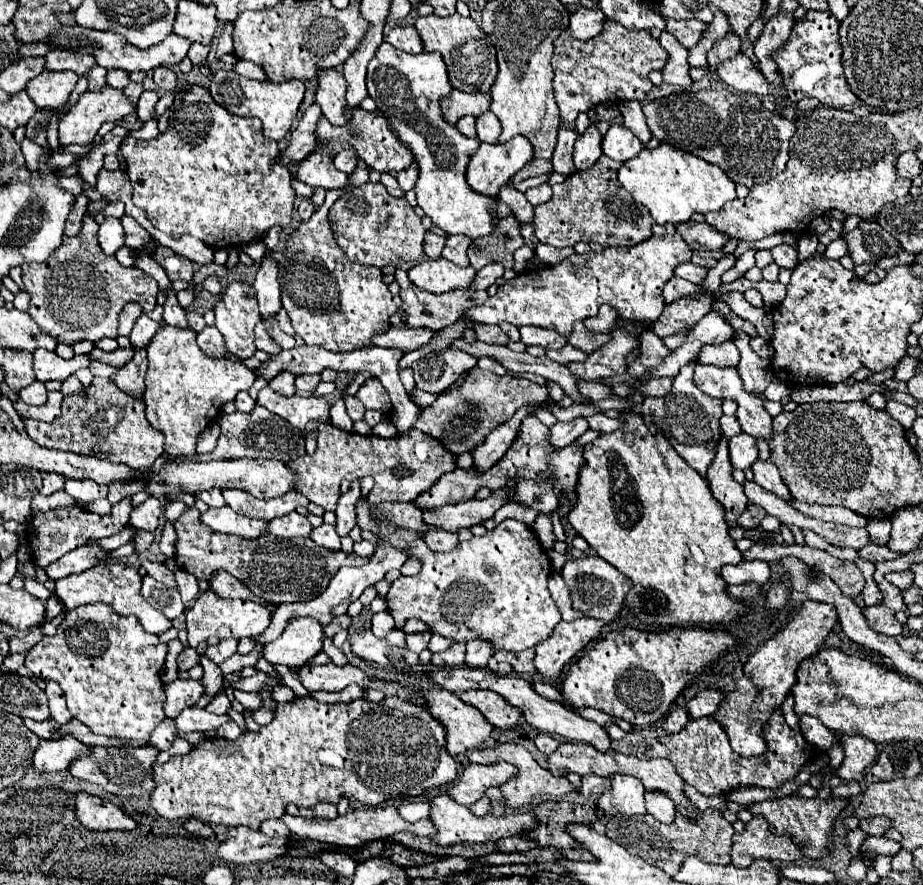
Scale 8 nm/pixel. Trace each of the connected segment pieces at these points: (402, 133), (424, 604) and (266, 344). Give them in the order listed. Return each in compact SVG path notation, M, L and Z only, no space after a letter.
M383 41L367 67L367 91L377 103L377 109L389 119L393 133L401 143L405 143L405 147L409 147L419 165L415 193L419 207L427 217L431 217L433 225L441 227L447 235L465 233L471 239L491 235L497 223L497 217L491 217L489 213L495 209L495 199L475 193L465 183L465 167L481 141L477 137L469 139L461 135L441 113L441 99L451 93L441 53L423 51L419 55L411 55Z
M505 519L493 531L487 531L483 537L473 537L469 541L457 543L457 547L449 553L433 553L423 541L419 541L409 531L399 531L393 535L377 535L377 541L393 541L395 545L399 543L399 539L411 545L413 549L411 555L419 557L423 567L417 575L403 579L407 581L405 587L401 585L399 579L389 589L387 607L395 619L395 629L401 629L407 623L407 619L419 619L431 627L431 633L439 633L457 643L481 639L491 643L493 651L503 649L517 653L535 647L539 641L547 639L549 633L555 629L555 625L561 621L561 613L547 589L547 579L551 577L553 571L551 561L543 551L543 547L539 545L539 539L535 537L533 529L529 529L525 523L517 519Z
M259 323L257 327L255 327L255 347L259 349L259 351L265 351L265 353L269 353L269 355L277 355L279 351L281 351L281 347L269 337L269 333L265 331L265 325L263 323Z

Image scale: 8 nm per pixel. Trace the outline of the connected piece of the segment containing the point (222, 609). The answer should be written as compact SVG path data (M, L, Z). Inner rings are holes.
M205 591L203 595L197 597L195 605L185 611L187 615L187 639L189 639L189 647L197 649L199 643L203 643L205 639L217 635L219 639L227 639L227 637L235 637L235 639L243 639L243 637L257 637L261 635L271 619L271 611L265 609L259 603L253 601L245 601L245 599L221 599L211 591Z

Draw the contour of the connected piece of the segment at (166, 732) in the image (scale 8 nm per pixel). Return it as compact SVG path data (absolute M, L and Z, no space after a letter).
M163 719L151 733L151 745L157 745L161 751L169 749L175 739L177 739L177 729L171 719Z

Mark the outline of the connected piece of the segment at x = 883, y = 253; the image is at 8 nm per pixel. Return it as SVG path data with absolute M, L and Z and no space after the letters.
M861 221L859 227L845 233L843 239L847 241L847 251L855 265L875 263L901 249L899 241L891 233L883 231L875 221Z

